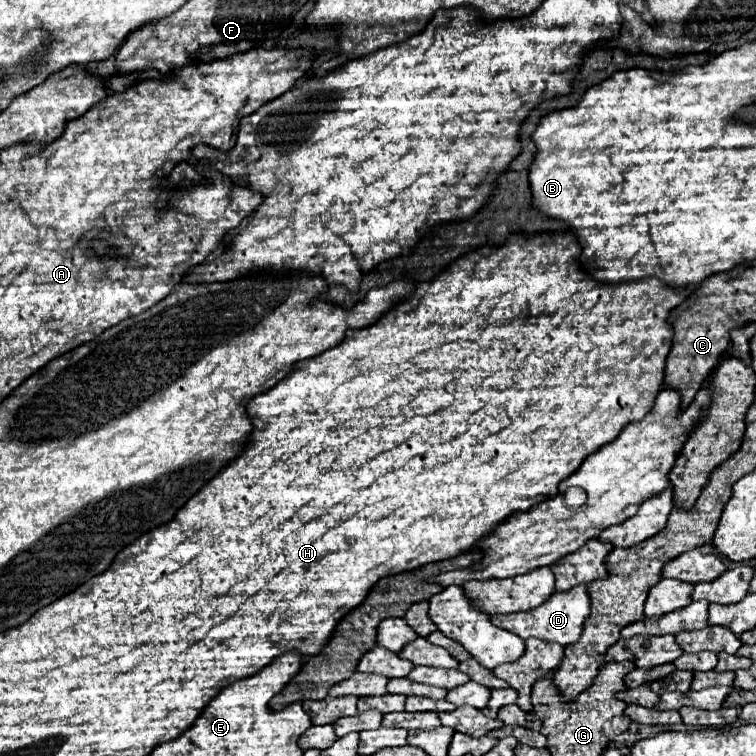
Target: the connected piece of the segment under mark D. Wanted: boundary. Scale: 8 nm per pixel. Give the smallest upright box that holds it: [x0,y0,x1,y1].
[491,584,591,646]

